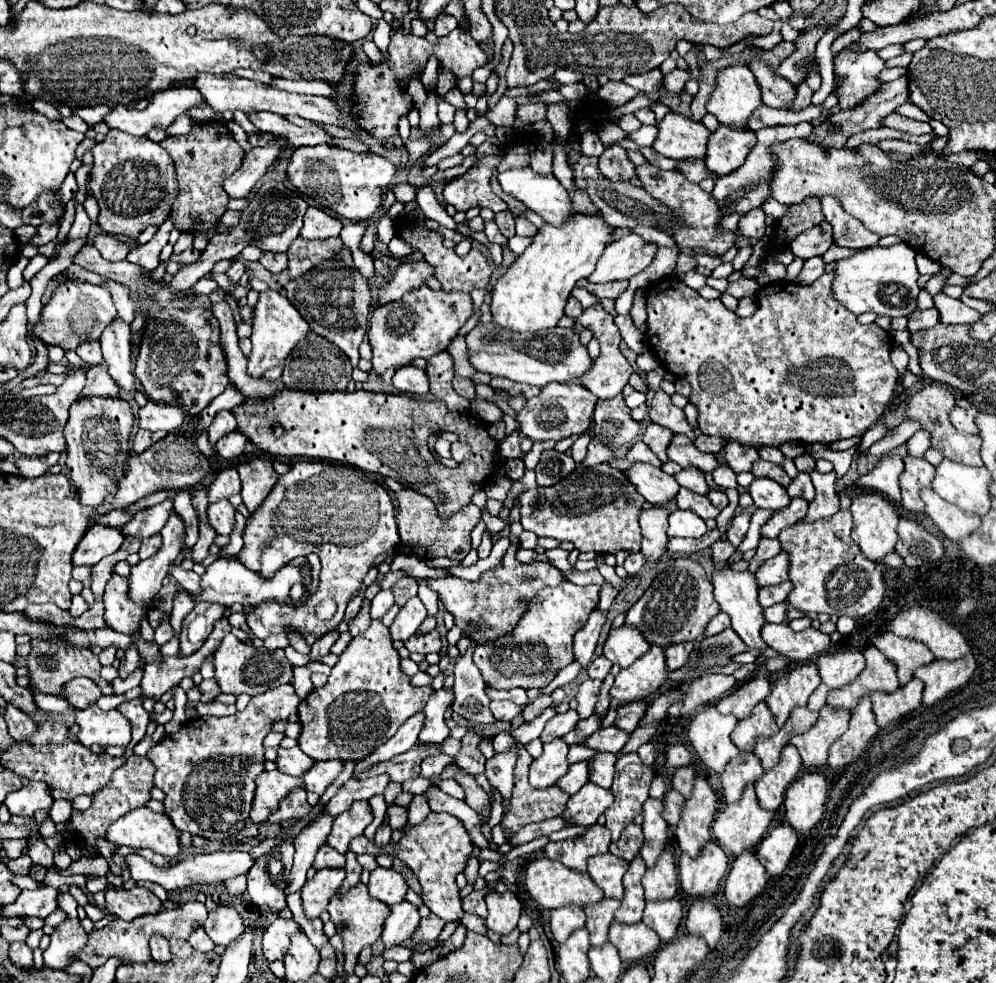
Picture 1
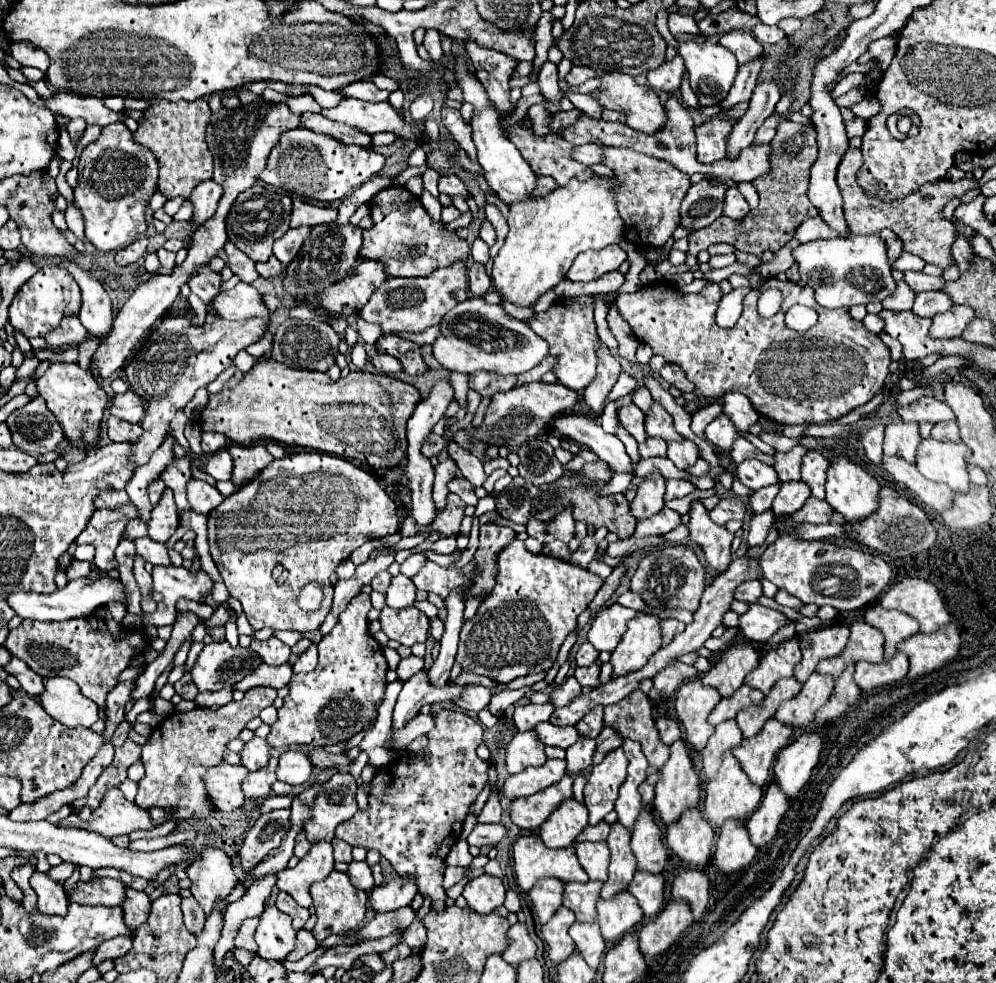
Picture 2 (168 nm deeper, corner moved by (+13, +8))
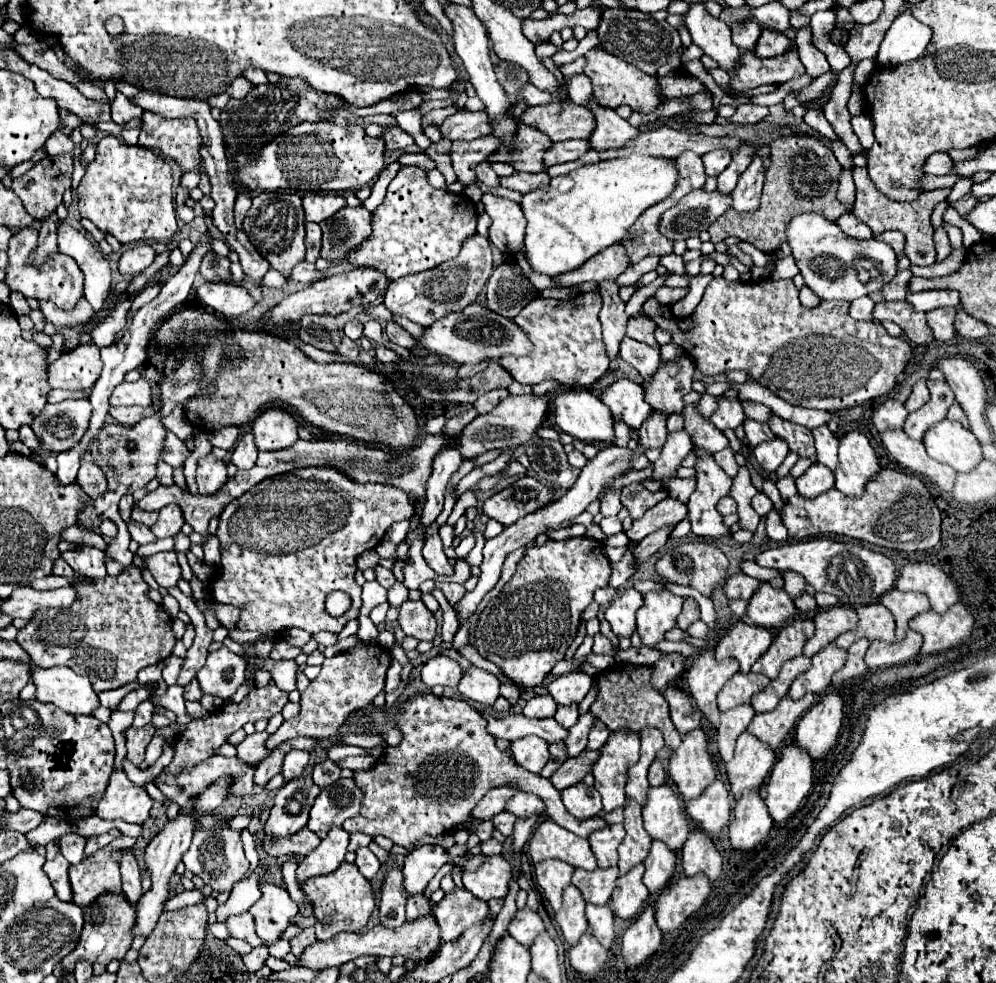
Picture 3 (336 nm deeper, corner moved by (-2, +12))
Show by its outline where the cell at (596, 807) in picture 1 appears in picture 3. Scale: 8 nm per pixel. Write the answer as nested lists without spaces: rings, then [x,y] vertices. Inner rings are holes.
[[[517,792],[505,806],[505,810],[513,812],[517,818],[529,818],[529,816],[539,816],[545,812],[543,800],[539,796],[529,794],[529,792]]]

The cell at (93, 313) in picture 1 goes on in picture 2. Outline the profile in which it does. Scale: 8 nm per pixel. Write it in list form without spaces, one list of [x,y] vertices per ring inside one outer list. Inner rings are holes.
[[[44,266],[34,274],[14,296],[10,304],[10,322],[16,330],[22,330],[26,338],[44,336],[52,328],[60,326],[64,316],[76,314],[80,310],[80,288],[72,276],[60,266]]]

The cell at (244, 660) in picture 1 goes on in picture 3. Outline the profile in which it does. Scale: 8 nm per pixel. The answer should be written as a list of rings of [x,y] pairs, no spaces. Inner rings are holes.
[[[223,646],[207,654],[205,666],[197,672],[197,680],[205,694],[213,694],[227,700],[245,682],[245,672],[247,662],[243,660],[243,656]]]

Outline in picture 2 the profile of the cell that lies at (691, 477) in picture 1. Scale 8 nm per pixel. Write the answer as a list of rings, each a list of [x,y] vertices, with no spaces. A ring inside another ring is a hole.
[[[682,440],[682,442],[668,442],[668,454],[666,454],[676,468],[686,470],[688,466],[692,466],[698,460],[698,446],[690,440]]]

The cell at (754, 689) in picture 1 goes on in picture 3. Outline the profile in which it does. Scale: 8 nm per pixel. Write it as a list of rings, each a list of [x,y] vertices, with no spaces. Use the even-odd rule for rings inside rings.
[[[735,622],[715,646],[715,658],[717,660],[733,658],[739,662],[741,672],[747,674],[751,672],[751,666],[759,660],[759,656],[767,652],[771,640],[773,634],[767,628],[747,624],[747,622]]]

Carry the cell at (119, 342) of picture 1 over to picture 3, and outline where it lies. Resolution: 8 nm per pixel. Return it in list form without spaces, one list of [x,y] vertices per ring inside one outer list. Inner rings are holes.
[[[67,224],[59,228],[59,252],[71,256],[85,274],[85,300],[95,312],[103,312],[111,300],[111,266],[99,252],[97,244]]]

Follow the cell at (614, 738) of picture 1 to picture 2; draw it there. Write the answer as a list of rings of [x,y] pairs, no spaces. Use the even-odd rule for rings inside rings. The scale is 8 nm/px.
[[[550,722],[536,724],[534,734],[536,734],[536,738],[542,744],[546,744],[546,746],[558,746],[558,748],[564,748],[564,750],[568,746],[572,746],[576,740],[580,740],[580,736],[578,736],[578,732],[576,732],[574,726],[560,728],[560,726],[554,726]]]

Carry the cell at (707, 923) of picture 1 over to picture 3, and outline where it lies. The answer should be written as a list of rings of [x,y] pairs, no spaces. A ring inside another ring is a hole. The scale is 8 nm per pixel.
[[[691,830],[689,832],[689,838],[687,838],[685,846],[683,846],[681,862],[683,862],[685,876],[705,874],[711,880],[711,884],[723,872],[721,854],[717,852],[717,848],[711,842],[711,838],[701,830]]]

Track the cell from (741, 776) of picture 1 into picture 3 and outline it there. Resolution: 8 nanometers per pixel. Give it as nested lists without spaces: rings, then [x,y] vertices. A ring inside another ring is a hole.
[[[749,704],[733,708],[729,712],[721,712],[721,726],[717,730],[717,744],[719,744],[719,756],[725,764],[733,758],[733,748],[735,748],[737,736],[747,730],[753,716],[755,716],[755,712]]]

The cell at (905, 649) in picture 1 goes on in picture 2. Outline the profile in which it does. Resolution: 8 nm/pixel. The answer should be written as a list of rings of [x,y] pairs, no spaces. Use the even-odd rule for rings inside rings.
[[[874,604],[866,610],[864,620],[878,628],[886,642],[884,642],[884,660],[890,660],[896,652],[896,644],[908,636],[914,636],[918,632],[918,624],[912,616],[900,612],[900,610],[886,610],[880,604]]]

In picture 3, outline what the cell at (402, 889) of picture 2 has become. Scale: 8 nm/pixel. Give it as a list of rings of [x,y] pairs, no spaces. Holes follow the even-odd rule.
[[[419,846],[417,850],[413,850],[405,858],[405,866],[403,866],[405,892],[409,896],[423,894],[431,878],[447,862],[455,862],[455,858],[449,858],[443,846]]]

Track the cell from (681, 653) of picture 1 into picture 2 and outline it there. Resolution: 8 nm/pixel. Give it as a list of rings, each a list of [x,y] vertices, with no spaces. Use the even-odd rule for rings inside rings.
[[[674,618],[662,620],[660,626],[662,626],[662,644],[670,644],[672,638],[686,628],[682,622],[678,622],[678,620],[674,620]]]

